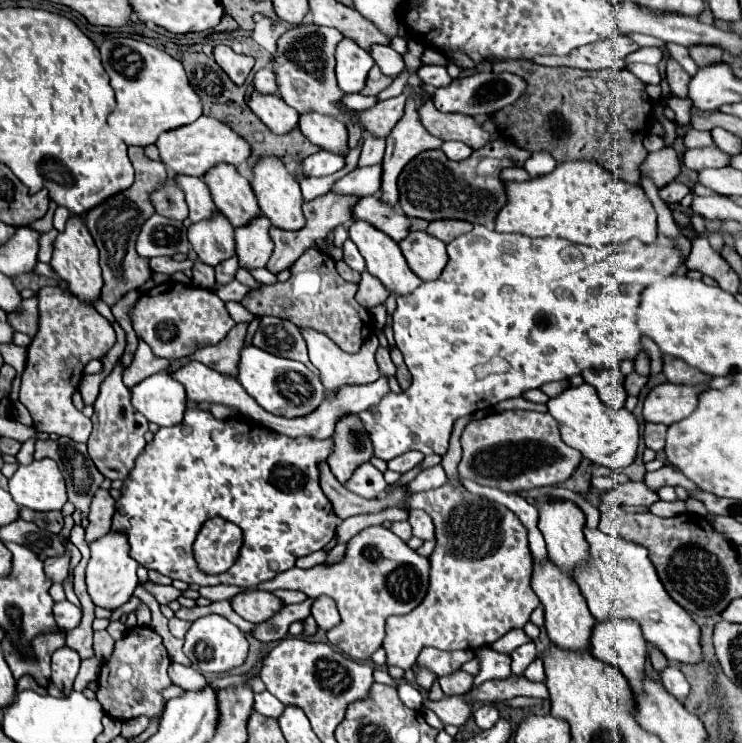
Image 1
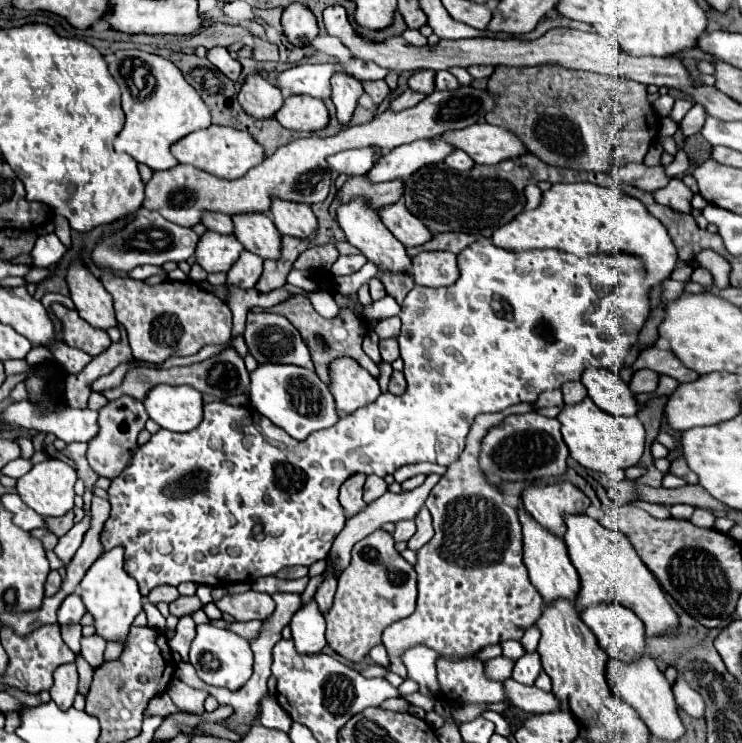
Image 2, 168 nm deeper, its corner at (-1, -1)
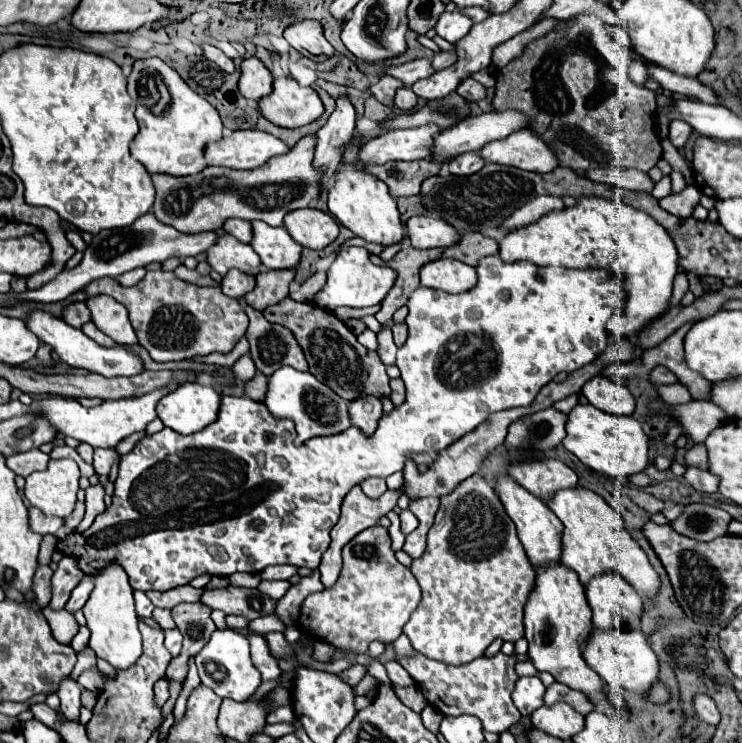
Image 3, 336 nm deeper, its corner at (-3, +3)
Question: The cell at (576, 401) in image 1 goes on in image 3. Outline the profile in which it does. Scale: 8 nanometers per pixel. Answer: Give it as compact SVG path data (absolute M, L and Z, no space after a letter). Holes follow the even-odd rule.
M577 404L569 412L565 430L567 436L563 440L563 446L595 472L613 478L627 478L635 472L641 472L649 464L649 438L633 416L613 416L609 412L601 412L591 404Z

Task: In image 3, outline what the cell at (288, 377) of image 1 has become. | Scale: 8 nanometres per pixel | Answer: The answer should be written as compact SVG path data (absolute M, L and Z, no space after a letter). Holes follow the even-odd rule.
M281 366L271 376L267 376L265 406L275 418L291 418L295 422L297 444L303 444L305 440L315 436L339 434L351 424L347 414L347 402L341 396L337 396L323 382L317 382L317 378L311 372L299 372L291 366Z

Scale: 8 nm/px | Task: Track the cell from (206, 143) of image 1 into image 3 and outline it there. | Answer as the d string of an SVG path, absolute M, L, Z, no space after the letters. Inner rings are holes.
M235 130L219 142L209 142L203 150L207 164L235 170L249 170L265 164L271 156L289 150L279 138L261 130Z

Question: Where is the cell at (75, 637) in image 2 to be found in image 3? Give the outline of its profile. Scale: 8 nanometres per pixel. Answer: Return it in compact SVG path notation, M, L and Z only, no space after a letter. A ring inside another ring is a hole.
M97 668L96 671L84 671L77 681L81 686L95 694L98 694L103 689L102 674Z

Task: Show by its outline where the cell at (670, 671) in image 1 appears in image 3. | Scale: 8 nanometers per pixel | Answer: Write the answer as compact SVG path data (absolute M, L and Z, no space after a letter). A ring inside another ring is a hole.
M695 694L693 696L693 710L707 724L715 726L719 722L719 710L717 710L715 702L709 696L705 696L705 694Z

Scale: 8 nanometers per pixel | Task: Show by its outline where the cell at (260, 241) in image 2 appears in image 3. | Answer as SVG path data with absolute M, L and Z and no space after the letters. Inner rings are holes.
M253 220L251 246L259 254L263 268L295 268L301 256L301 244L293 242L289 232L279 226L273 228L261 220Z

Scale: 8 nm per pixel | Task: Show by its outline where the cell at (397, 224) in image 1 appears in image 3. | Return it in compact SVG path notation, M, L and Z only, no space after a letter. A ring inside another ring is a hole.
M411 216L405 224L407 236L415 248L451 246L461 236L453 226L433 216Z

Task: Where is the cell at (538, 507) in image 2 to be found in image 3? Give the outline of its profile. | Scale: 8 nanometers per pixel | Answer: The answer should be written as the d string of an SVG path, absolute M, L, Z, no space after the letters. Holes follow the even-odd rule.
M559 460L513 464L509 466L509 476L543 502L553 498L559 490L575 488L579 484L577 474Z

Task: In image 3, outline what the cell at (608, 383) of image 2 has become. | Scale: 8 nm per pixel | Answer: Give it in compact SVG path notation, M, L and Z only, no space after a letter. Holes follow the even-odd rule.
M593 376L589 382L585 382L581 392L587 396L589 404L603 412L631 416L635 410L635 398L631 392L607 376Z

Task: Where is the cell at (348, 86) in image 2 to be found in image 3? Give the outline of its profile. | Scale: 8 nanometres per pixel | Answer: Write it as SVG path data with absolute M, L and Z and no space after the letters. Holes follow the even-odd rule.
M347 94L335 98L335 104L337 104L337 106L335 106L335 112L329 116L327 124L317 132L317 140L319 140L319 142L317 142L317 150L315 150L315 164L317 164L317 166L327 166L327 170L329 170L329 174L325 174L323 186L325 186L327 180L335 174L337 164L343 160L341 142L345 142L345 138L349 138L349 134L353 134L353 130L355 130L355 120L357 120L355 108L353 108L353 104L351 104L351 100L349 100Z

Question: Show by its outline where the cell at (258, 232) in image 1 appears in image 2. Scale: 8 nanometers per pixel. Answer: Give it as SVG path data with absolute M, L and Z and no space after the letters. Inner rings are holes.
M243 252L243 258L239 258L231 270L227 272L227 284L229 286L237 286L237 288L255 288L261 272L263 272L263 260L253 254L253 252Z

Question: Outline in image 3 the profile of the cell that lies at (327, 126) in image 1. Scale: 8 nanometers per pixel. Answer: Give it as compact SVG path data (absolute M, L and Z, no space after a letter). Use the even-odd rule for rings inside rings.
M283 76L273 82L273 94L259 102L259 110L277 126L299 128L323 114L323 102L313 88L303 88L297 80Z

